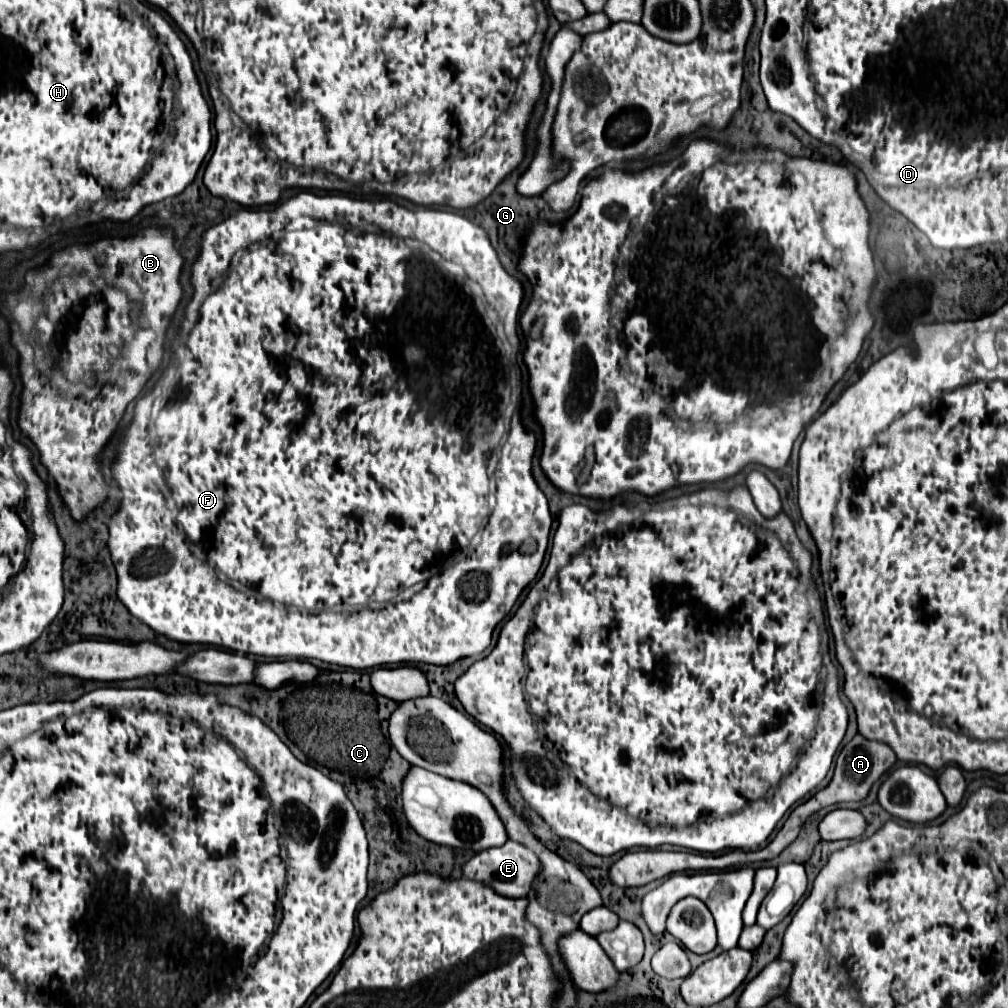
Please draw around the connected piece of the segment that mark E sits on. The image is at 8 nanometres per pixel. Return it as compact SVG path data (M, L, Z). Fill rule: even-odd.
M507 840L503 846L489 848L489 850L475 854L461 868L465 878L481 882L485 886L491 886L497 894L507 896L507 898L523 898L529 892L531 882L539 874L539 870L541 870L541 864L537 862L537 856L529 848L525 848L513 840Z

